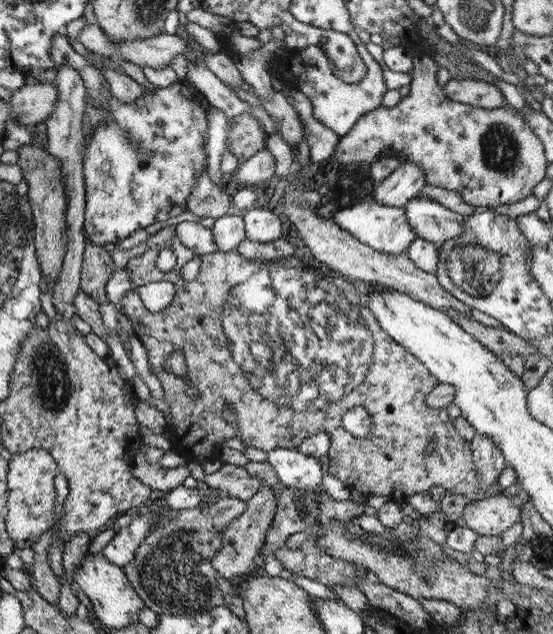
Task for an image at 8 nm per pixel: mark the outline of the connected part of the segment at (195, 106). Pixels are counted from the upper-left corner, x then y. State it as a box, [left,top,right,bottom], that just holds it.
[49,31,208,247]

